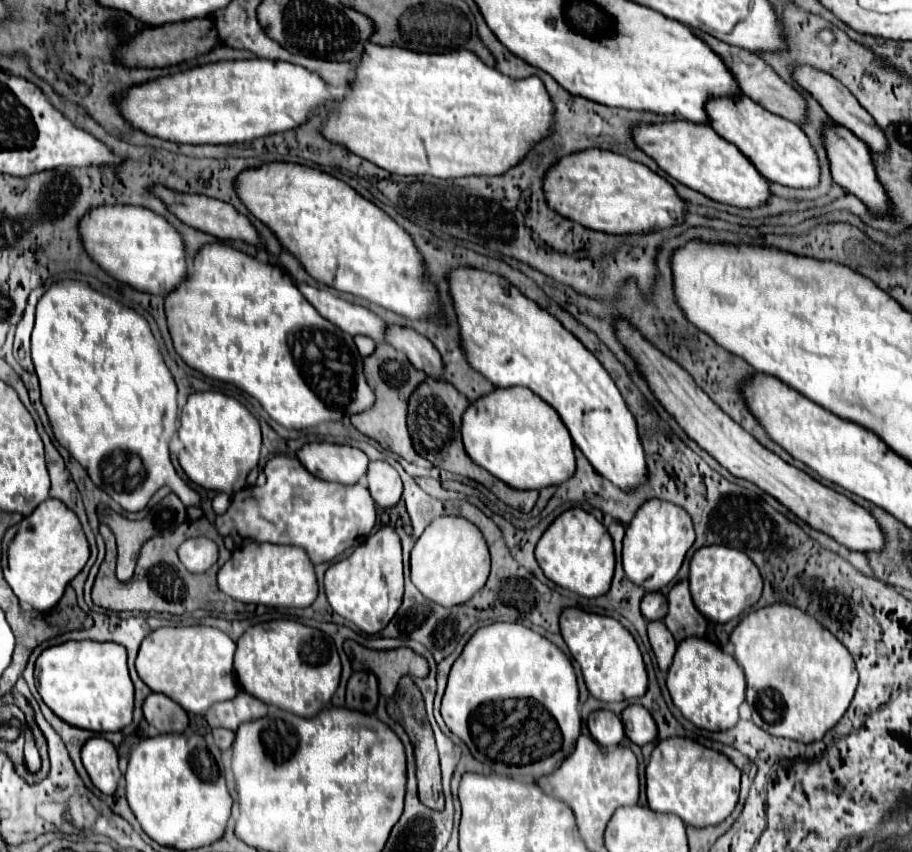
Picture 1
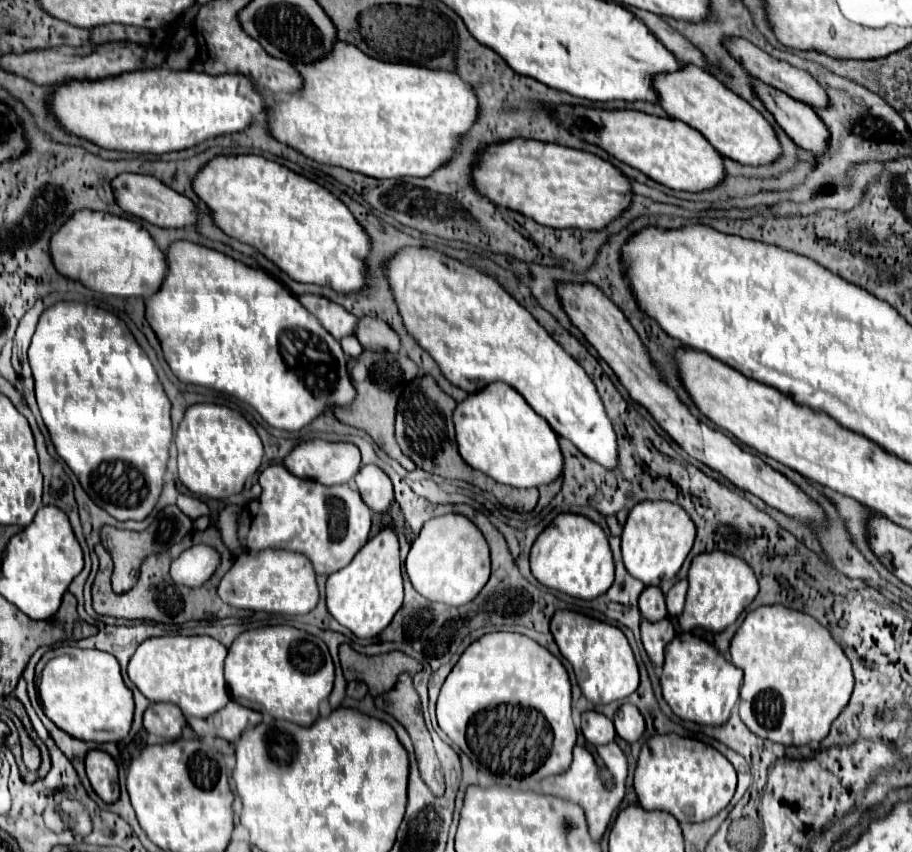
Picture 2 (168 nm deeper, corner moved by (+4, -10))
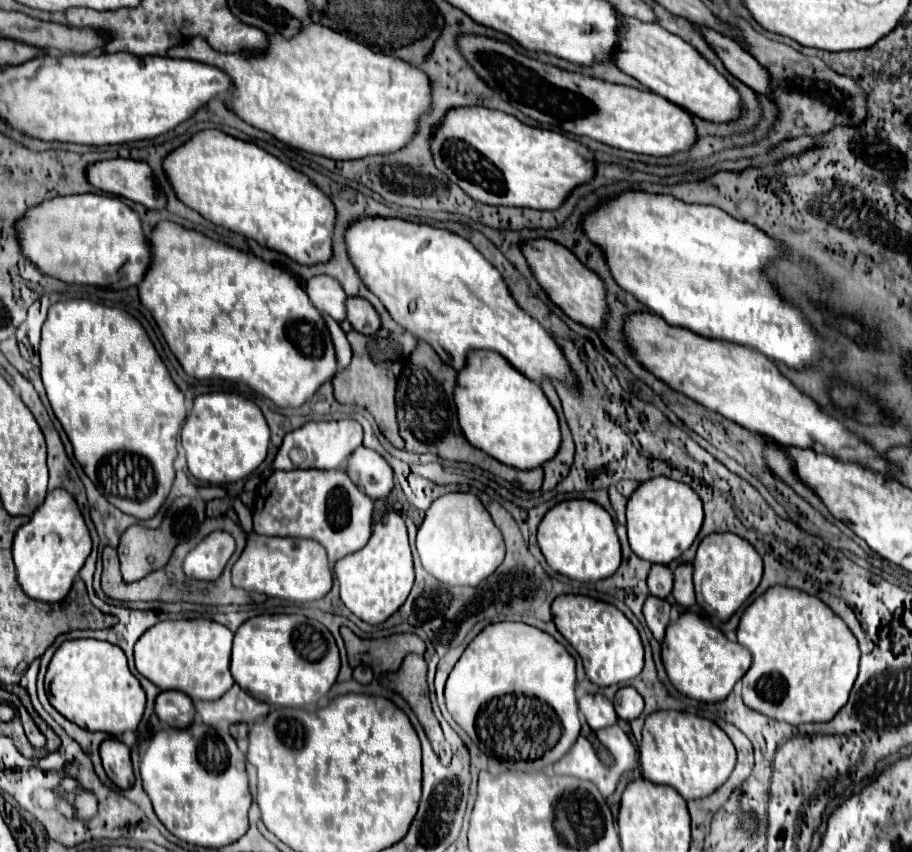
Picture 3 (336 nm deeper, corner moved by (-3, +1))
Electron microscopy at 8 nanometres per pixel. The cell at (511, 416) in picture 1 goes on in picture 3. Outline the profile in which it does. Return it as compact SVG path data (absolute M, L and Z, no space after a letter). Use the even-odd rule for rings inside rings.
M470 352L466 366L458 372L458 386L454 390L454 402L458 410L458 422L468 438L468 442L498 462L512 468L540 468L544 462L552 460L560 450L560 424L554 408L544 396L542 388L510 368L510 362L496 352Z

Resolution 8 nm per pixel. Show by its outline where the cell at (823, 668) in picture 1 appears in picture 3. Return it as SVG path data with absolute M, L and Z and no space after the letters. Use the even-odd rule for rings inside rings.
M784 586L768 588L744 610L738 626L738 644L752 654L752 666L742 678L742 698L748 708L772 720L798 726L806 722L830 722L848 702L848 694L858 676L858 642L844 620L818 598Z

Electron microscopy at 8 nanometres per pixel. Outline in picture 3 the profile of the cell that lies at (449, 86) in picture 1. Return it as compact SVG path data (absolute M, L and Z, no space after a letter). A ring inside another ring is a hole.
M308 24L290 40L282 36L270 36L268 52L262 58L246 60L244 54L216 52L200 36L170 48L168 56L188 58L220 68L234 82L236 98L230 102L230 108L244 122L276 136L288 146L332 160L360 160L362 156L400 152L418 134L418 122L432 112L432 80L426 76L426 72L402 58L372 52L368 46L348 38L346 34L318 24Z

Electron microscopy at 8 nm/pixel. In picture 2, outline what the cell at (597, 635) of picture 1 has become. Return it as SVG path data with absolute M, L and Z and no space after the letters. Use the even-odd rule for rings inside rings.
M555 611L553 637L561 655L573 665L577 685L593 705L625 699L639 687L637 663L621 629L575 611Z

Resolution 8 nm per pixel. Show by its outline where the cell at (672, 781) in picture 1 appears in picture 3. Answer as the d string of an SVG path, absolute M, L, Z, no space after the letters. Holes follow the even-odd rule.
M676 710L654 712L644 722L640 742L642 776L652 784L672 786L686 802L710 796L732 774L736 752L730 738L710 720Z

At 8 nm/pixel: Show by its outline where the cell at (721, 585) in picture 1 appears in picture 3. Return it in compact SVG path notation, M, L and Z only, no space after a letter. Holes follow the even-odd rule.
M710 534L706 536L694 558L694 588L696 602L708 614L726 622L758 588L762 580L762 558L754 546L736 534Z

